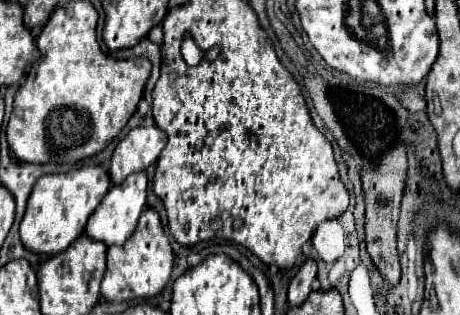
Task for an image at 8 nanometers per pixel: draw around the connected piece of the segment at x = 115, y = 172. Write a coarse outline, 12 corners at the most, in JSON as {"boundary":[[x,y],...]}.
{"boundary":[[142,126],[116,146],[110,178],[120,184],[154,164],[166,144],[158,126]]}

